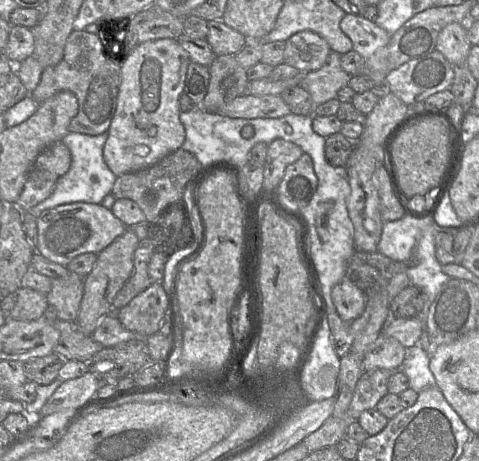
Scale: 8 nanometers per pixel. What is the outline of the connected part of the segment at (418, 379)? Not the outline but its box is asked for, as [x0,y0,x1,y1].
[400,344,438,393]

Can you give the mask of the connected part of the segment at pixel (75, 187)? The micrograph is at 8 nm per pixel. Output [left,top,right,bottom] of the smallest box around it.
[28,131,117,218]

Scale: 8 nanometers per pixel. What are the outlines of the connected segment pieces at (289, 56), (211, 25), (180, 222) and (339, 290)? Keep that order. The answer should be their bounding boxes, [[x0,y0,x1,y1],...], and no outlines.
[[284,31,331,73],[206,20,246,56],[147,199,193,256],[331,279,366,323]]

